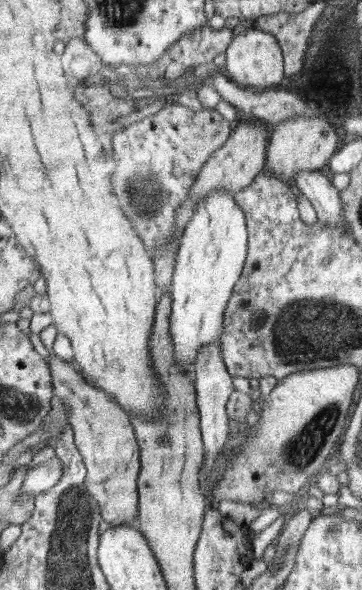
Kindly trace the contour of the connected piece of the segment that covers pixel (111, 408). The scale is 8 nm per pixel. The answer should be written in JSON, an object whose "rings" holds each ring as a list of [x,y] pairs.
{"rings":[[[52,350],[48,357],[55,387],[55,396],[68,410],[69,423],[75,433],[75,443],[84,455],[88,469],[85,486],[100,503],[103,521],[112,526],[132,525],[139,518],[139,473],[143,463],[141,449],[131,425],[129,413],[118,401],[93,385],[73,363],[62,361]]]}

